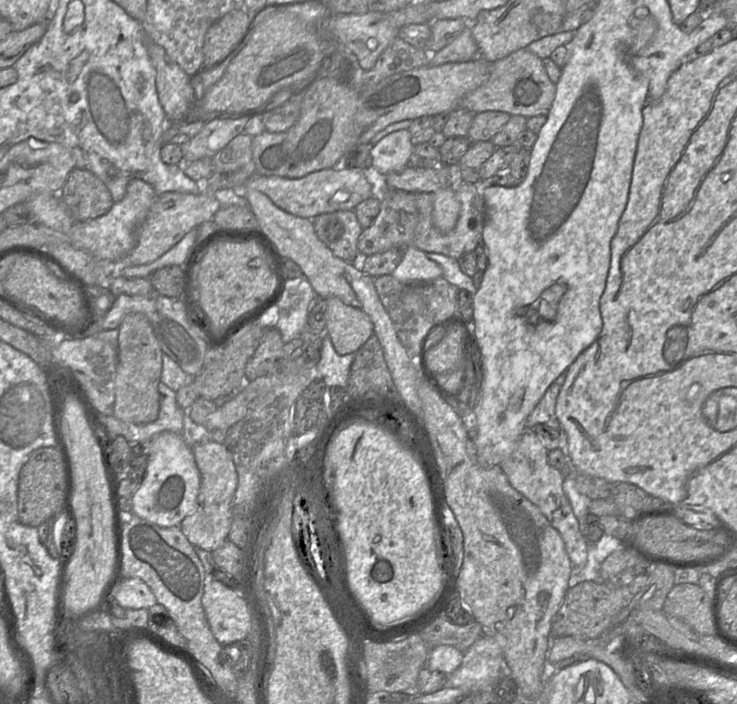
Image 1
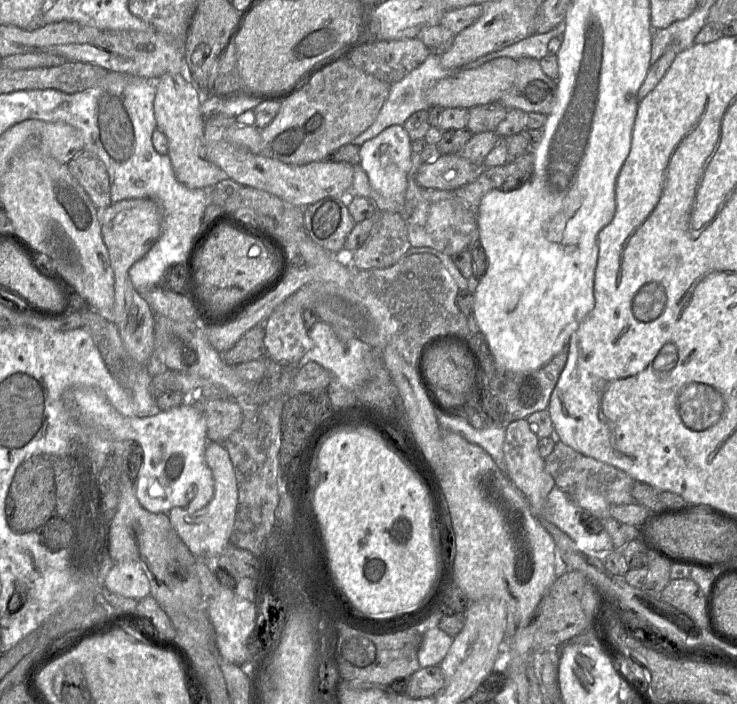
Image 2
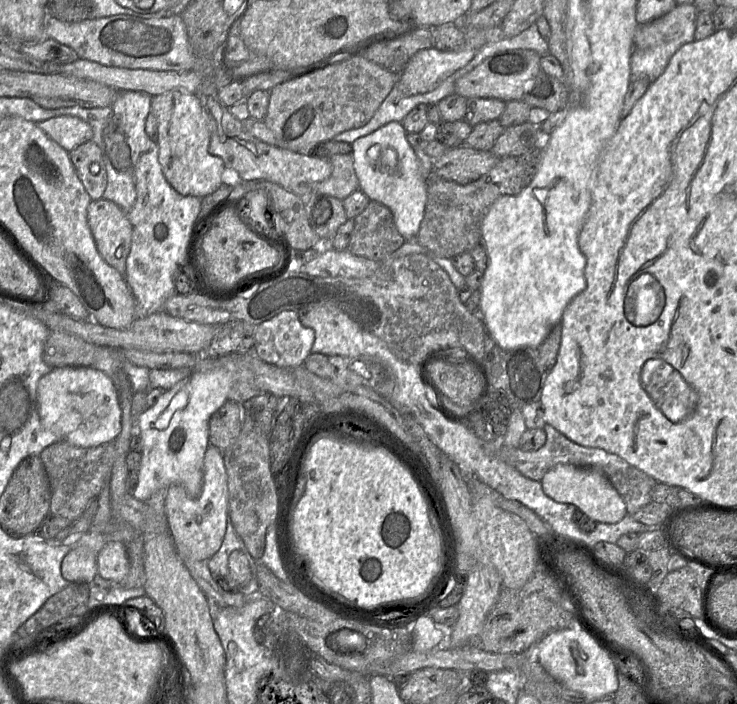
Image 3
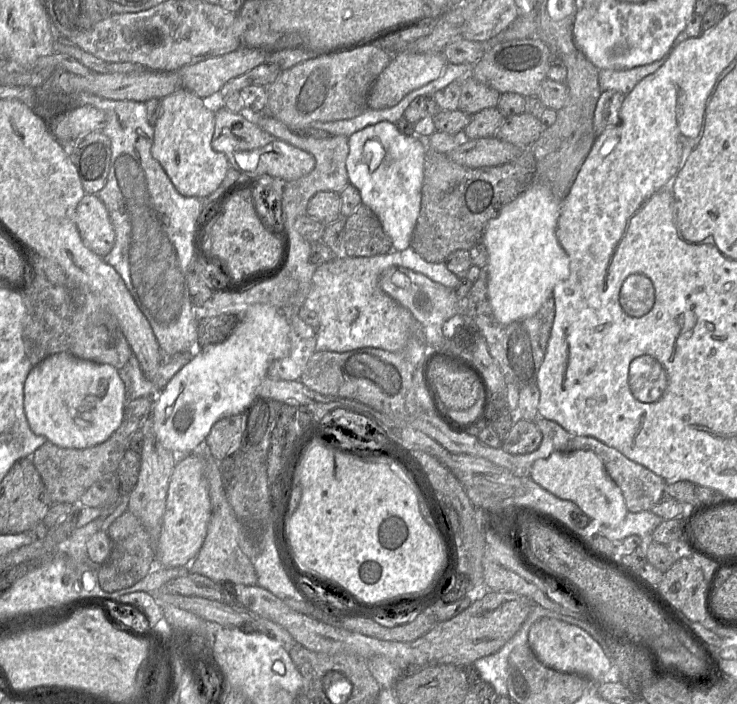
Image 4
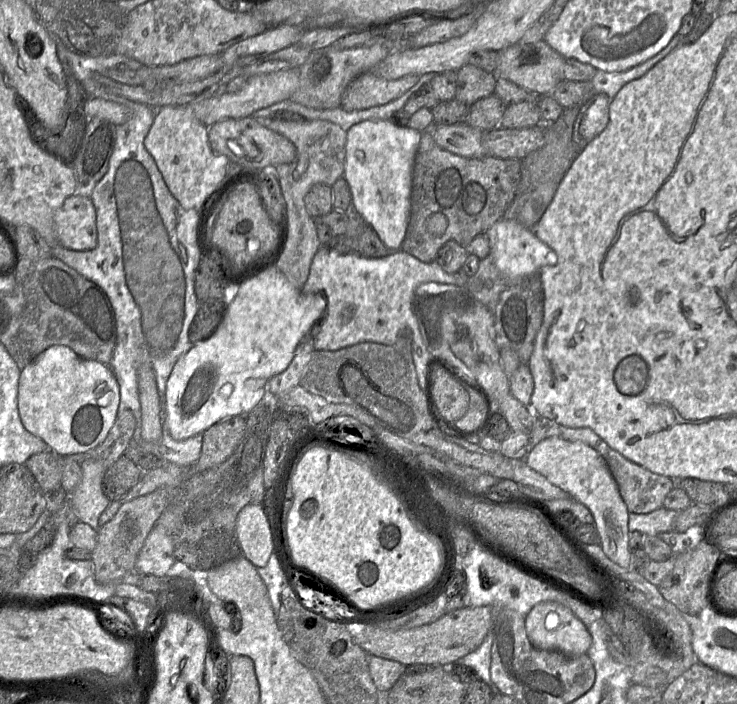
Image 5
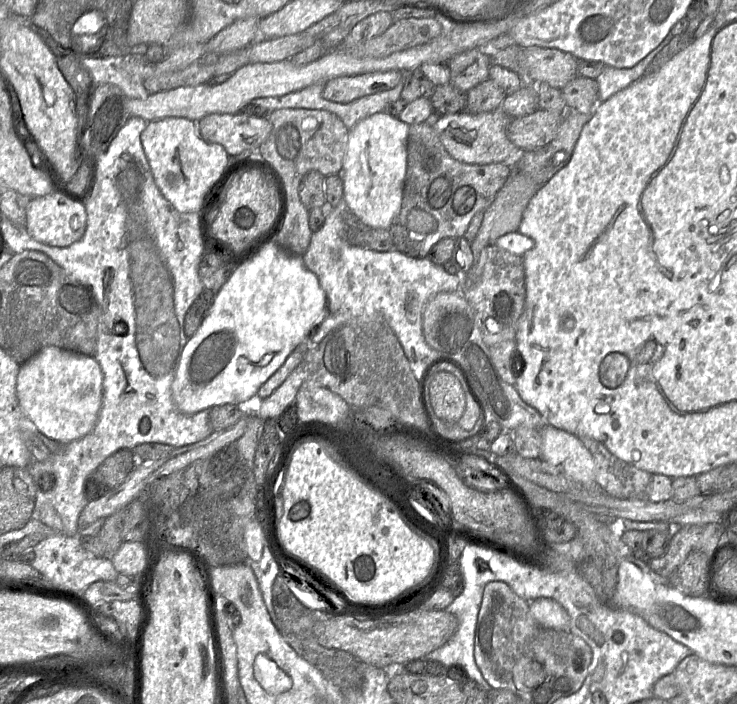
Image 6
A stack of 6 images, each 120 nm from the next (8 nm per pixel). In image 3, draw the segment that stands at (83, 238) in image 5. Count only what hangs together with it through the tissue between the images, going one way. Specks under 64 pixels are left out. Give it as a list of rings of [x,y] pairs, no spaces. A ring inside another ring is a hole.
[[[104,198],[92,200],[87,208],[87,220],[103,259],[125,276],[133,227],[123,210]]]

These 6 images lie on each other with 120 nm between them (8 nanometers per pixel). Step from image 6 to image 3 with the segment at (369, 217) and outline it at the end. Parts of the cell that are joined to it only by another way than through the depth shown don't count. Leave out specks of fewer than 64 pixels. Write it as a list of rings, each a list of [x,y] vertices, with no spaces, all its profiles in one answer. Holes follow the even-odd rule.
[[[389,122],[358,138],[351,146],[359,190],[371,201],[379,202],[390,209],[395,226],[405,240],[416,240],[426,207],[426,181],[402,123]]]

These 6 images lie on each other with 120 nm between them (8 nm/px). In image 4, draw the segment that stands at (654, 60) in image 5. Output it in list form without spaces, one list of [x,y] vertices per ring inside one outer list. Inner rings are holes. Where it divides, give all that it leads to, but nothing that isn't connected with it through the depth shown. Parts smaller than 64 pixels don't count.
[[[682,31],[673,42],[670,51],[653,63],[631,69],[600,70],[599,84],[602,90],[613,90],[627,95],[645,77],[656,72],[668,60],[672,51],[687,39],[688,35]]]

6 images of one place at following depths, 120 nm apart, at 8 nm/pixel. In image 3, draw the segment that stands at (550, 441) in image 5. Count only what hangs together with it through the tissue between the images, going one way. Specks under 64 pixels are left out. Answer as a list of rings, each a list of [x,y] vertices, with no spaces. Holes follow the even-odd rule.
[[[558,464],[540,482],[543,491],[554,501],[575,505],[596,523],[617,523],[628,514],[622,497],[606,475],[598,469]]]

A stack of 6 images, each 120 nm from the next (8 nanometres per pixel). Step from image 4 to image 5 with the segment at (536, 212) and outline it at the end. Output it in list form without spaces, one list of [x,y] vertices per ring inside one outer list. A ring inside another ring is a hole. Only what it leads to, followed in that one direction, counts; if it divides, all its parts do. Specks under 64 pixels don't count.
[[[502,219],[488,231],[490,254],[501,275],[511,283],[518,282],[530,275],[539,275],[539,270],[557,261],[556,254],[538,239],[532,228],[509,219]]]

